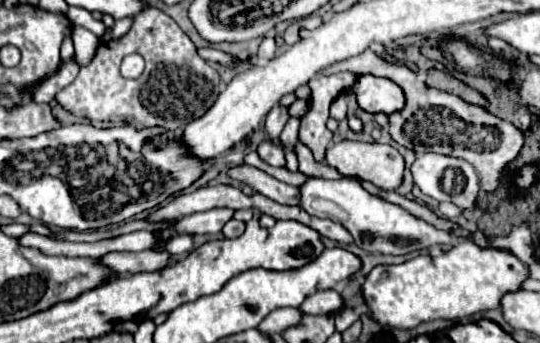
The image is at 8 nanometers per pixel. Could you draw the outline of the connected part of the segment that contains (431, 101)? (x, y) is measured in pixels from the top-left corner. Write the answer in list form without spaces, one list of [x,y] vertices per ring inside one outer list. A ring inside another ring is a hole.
[[[365,50],[355,58],[337,62],[337,66],[329,66],[329,70],[323,70],[323,74],[333,74],[333,72],[341,72],[341,70],[349,70],[353,74],[371,72],[371,74],[385,76],[385,78],[393,80],[395,84],[399,84],[405,92],[405,106],[387,116],[389,118],[387,130],[389,130],[391,138],[397,144],[407,146],[417,154],[433,150],[433,152],[449,154],[449,156],[471,162],[481,178],[481,186],[487,192],[493,192],[499,186],[503,166],[507,162],[515,160],[523,146],[523,134],[511,122],[493,116],[491,112],[487,112],[481,106],[467,104],[465,100],[461,100],[453,94],[427,86],[407,66],[387,62],[385,58],[377,56],[373,50]],[[441,108],[445,108],[445,110],[441,110]],[[411,130],[415,130],[415,132],[411,132]]]

